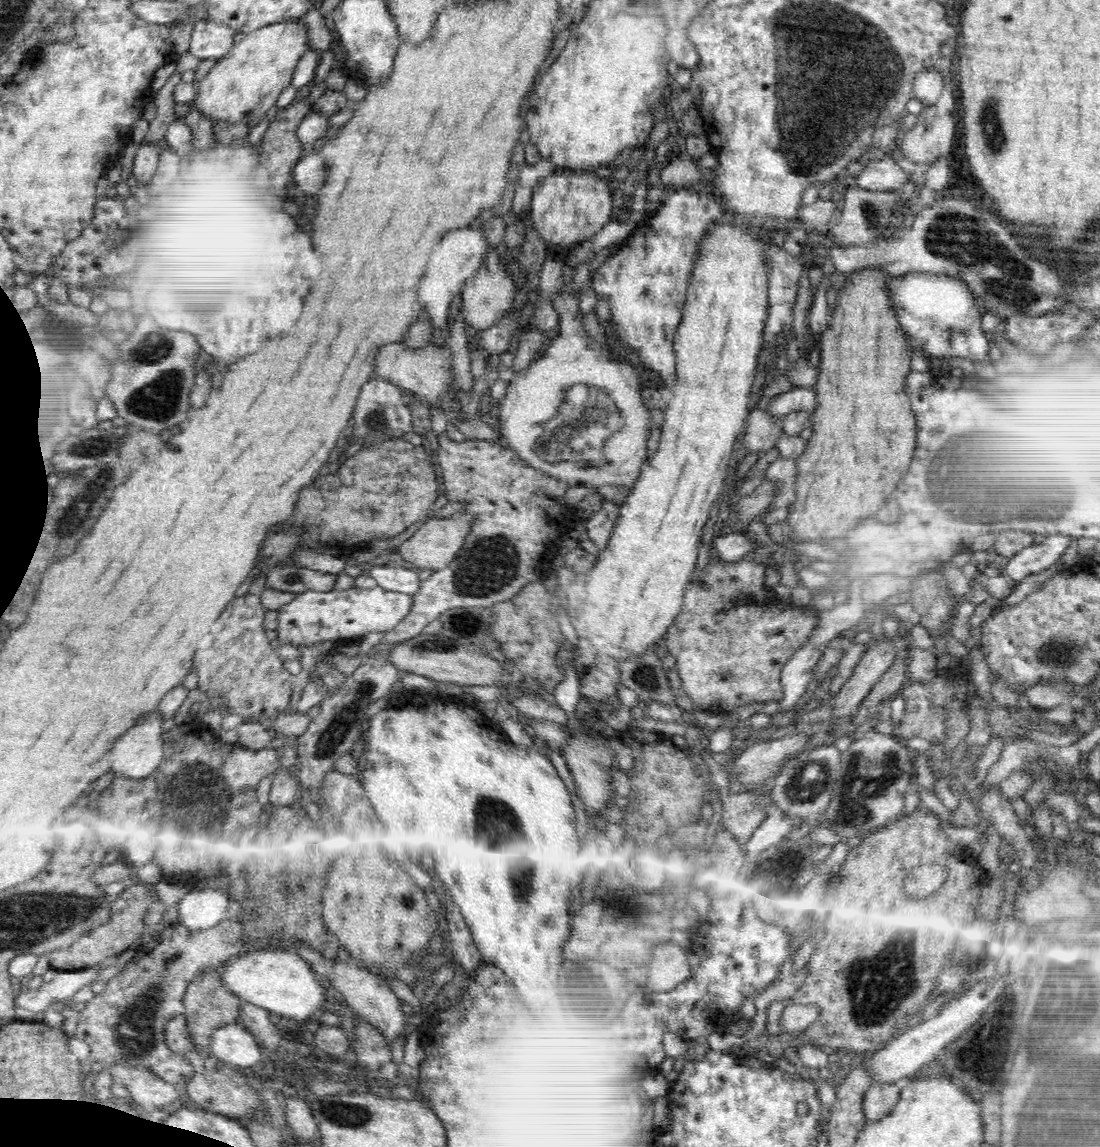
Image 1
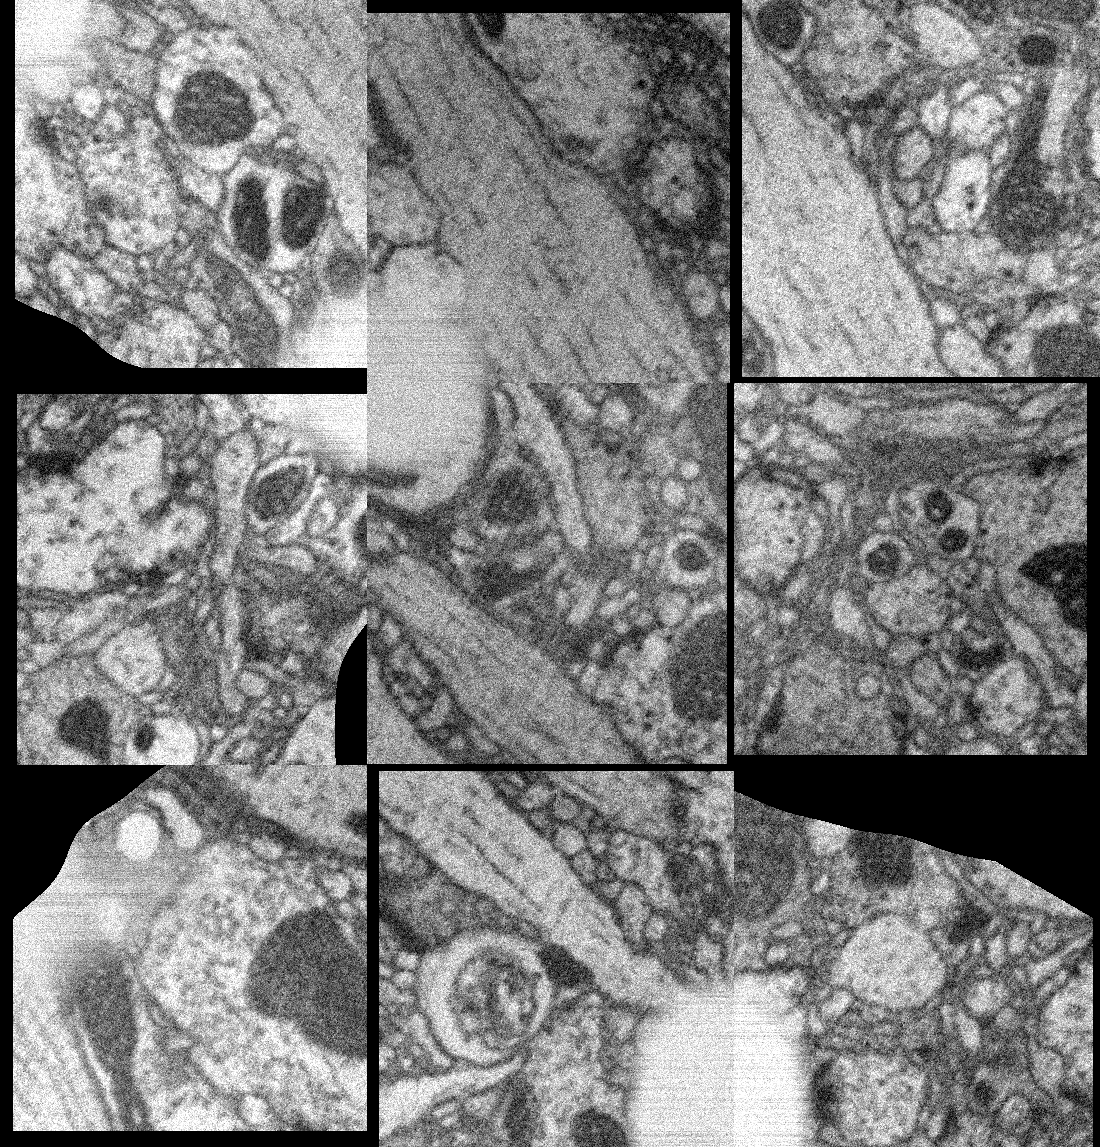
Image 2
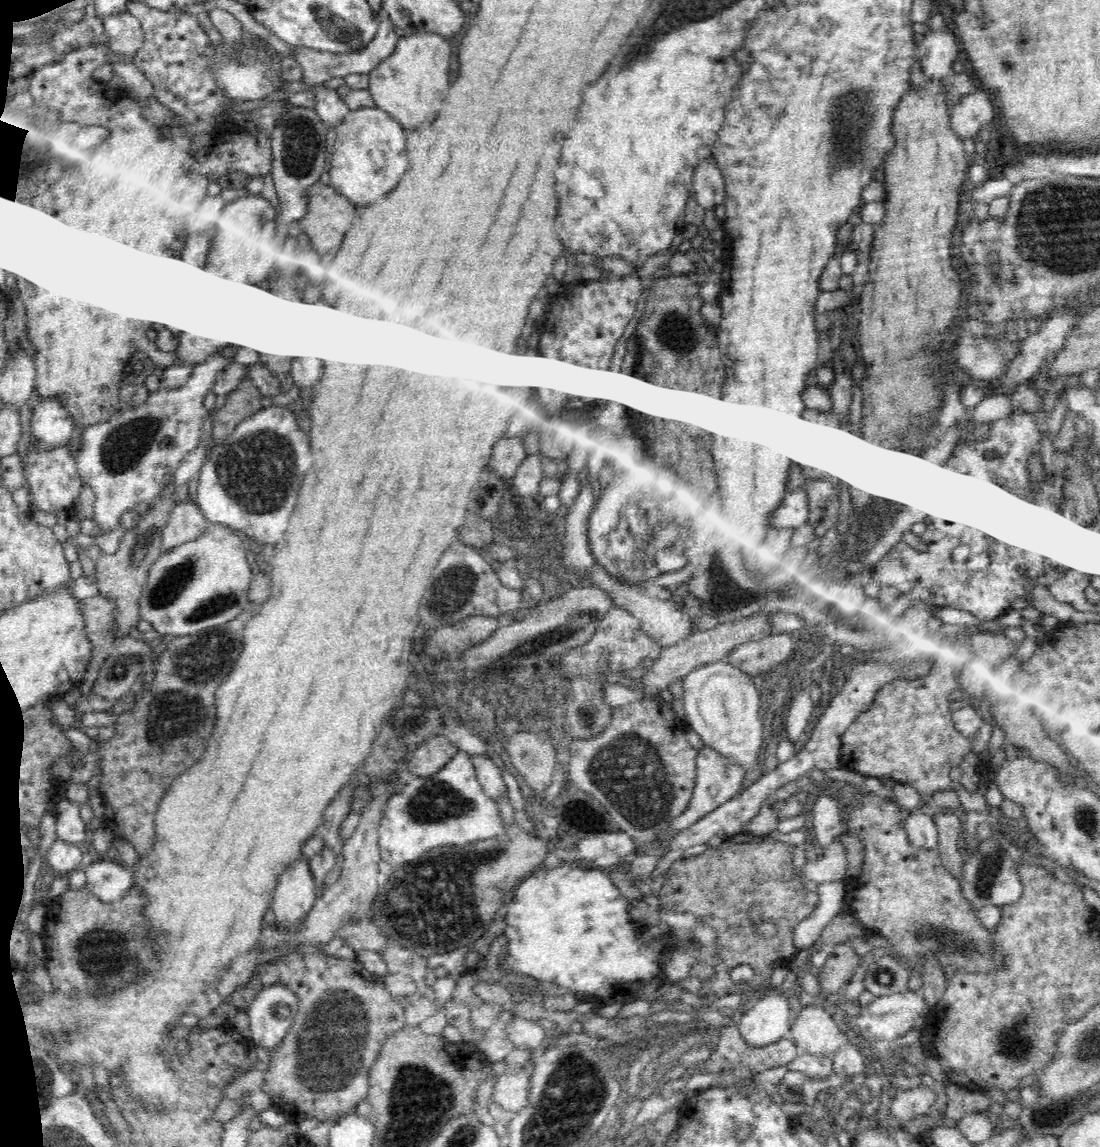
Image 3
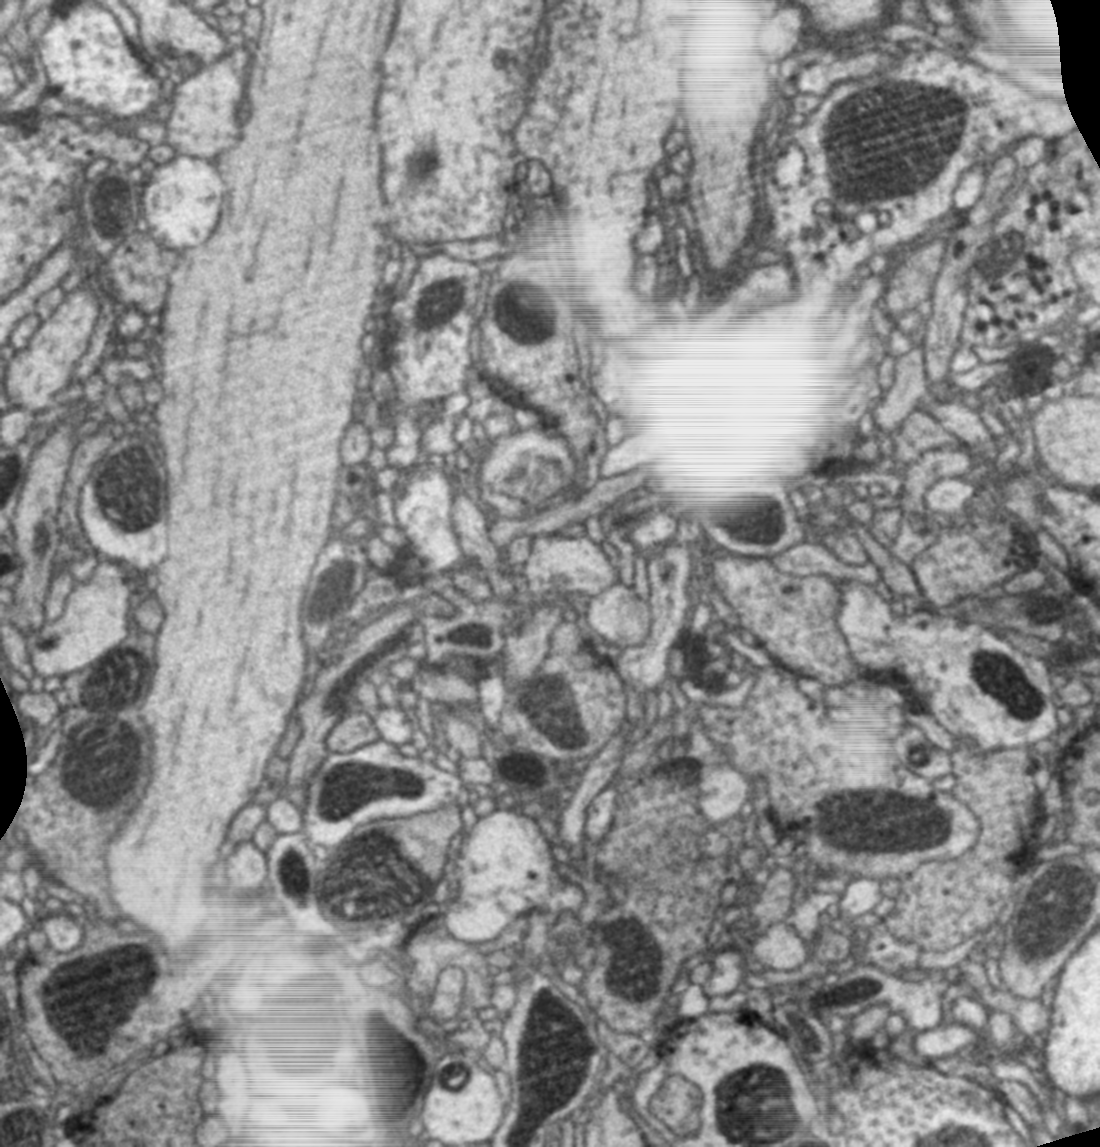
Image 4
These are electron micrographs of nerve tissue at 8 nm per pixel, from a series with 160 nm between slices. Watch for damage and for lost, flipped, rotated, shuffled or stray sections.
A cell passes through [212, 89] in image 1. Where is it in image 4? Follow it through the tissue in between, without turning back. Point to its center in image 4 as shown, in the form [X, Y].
[33, 376]

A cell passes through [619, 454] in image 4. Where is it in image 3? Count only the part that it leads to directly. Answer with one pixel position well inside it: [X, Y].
[795, 509]

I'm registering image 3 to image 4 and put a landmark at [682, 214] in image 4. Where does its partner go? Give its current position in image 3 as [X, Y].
[853, 267]

